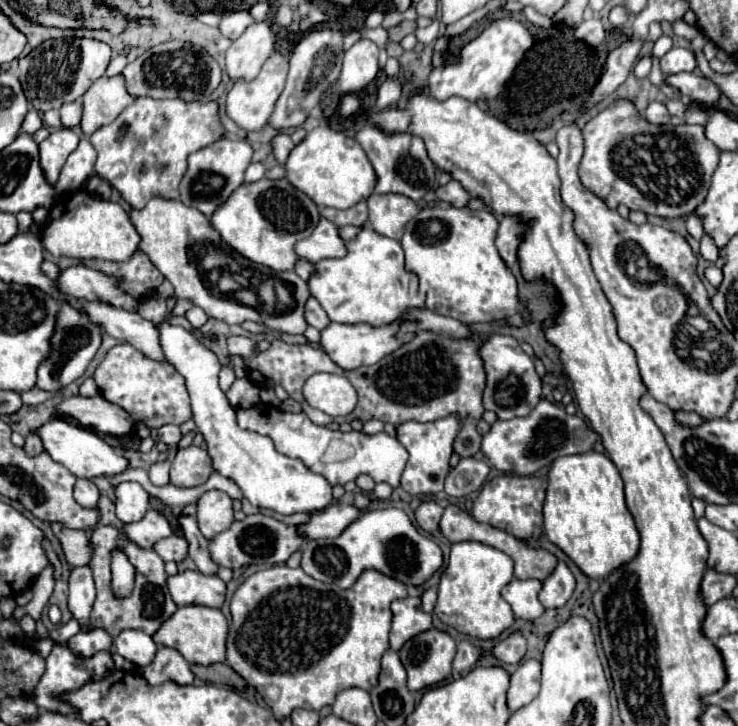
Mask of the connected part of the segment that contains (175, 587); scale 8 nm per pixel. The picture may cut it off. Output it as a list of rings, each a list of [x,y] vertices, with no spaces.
[[[182,571],[168,577],[168,591],[176,605],[206,605],[222,607],[226,597],[226,583],[216,575],[202,575],[200,571]]]

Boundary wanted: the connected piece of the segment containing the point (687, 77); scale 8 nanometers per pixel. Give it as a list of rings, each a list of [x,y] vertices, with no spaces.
[[[674,73],[674,75],[664,75],[664,83],[678,89],[682,95],[688,95],[694,103],[700,103],[700,105],[716,105],[718,97],[720,97],[720,91],[718,87],[702,77],[702,75],[694,75],[694,73]]]

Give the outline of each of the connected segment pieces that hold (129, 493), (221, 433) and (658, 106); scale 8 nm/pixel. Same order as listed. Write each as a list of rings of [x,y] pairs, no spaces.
[[[128,481],[116,487],[116,517],[122,523],[134,523],[144,517],[150,507],[150,495],[140,483]]]
[[[150,295],[138,307],[140,307],[138,315],[156,325],[164,357],[174,365],[174,369],[186,381],[186,389],[192,401],[194,421],[198,431],[204,435],[214,469],[220,475],[232,479],[242,489],[244,497],[256,507],[272,509],[282,515],[292,515],[300,511],[316,513],[320,509],[326,509],[334,501],[334,497],[332,497],[332,485],[322,475],[306,469],[300,459],[290,459],[278,453],[270,437],[240,429],[236,421],[236,409],[230,405],[226,393],[218,387],[220,361],[216,353],[210,351],[206,345],[202,345],[200,339],[194,337],[190,331],[186,331],[180,325],[172,325],[168,321],[166,301],[162,297]]]
[[[654,101],[652,105],[648,105],[648,109],[644,111],[644,117],[646,117],[650,123],[658,123],[658,125],[670,123],[670,113],[668,113],[666,105],[660,103],[660,101]]]

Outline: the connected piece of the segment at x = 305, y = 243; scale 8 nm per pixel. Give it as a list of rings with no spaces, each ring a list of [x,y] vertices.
[[[322,217],[318,227],[312,231],[312,235],[296,243],[296,253],[312,263],[330,257],[344,257],[346,243],[340,237],[340,227],[328,221],[326,217]]]

